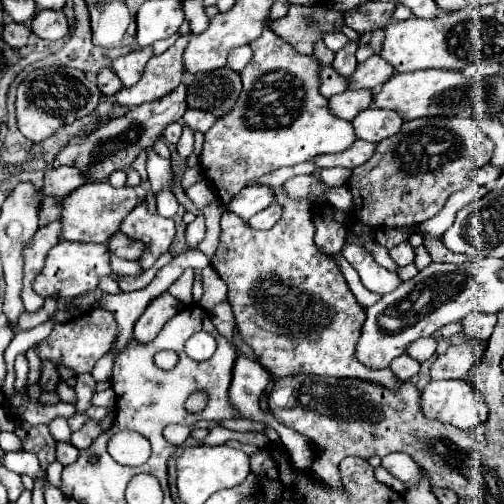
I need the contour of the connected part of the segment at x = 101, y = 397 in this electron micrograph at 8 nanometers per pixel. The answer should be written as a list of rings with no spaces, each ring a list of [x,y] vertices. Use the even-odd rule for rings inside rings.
[[[105,389],[105,391],[101,391],[101,393],[95,393],[93,399],[91,399],[91,403],[93,403],[93,405],[99,405],[99,407],[107,407],[107,405],[111,405],[111,403],[115,401],[113,397],[115,397],[113,391],[111,391],[111,389]]]

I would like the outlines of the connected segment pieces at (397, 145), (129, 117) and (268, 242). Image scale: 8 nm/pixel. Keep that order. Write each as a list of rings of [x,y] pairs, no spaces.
[[[423,117],[423,119],[415,119],[415,121],[405,121],[405,123],[403,123],[403,129],[401,129],[395,137],[389,137],[387,141],[381,141],[381,143],[379,143],[379,147],[377,147],[375,155],[371,157],[371,161],[367,161],[367,163],[363,163],[363,165],[359,165],[359,167],[353,169],[353,175],[351,175],[351,179],[349,179],[349,189],[351,189],[351,193],[353,193],[353,203],[355,203],[355,205],[353,205],[353,213],[355,213],[355,219],[367,221],[367,225],[371,225],[371,227],[403,227],[403,225],[423,223],[423,221],[435,217],[435,215],[443,209],[445,201],[449,199],[449,195],[451,195],[453,191],[457,191],[457,189],[463,187],[463,181],[465,181],[463,177],[465,177],[469,171],[477,169],[477,167],[483,167],[485,163],[489,163],[491,153],[493,153],[493,143],[479,131],[479,127],[473,125],[473,119],[469,119],[469,117],[453,117],[453,119]]]
[[[179,85],[179,89],[175,89],[175,93],[169,93],[167,97],[161,97],[161,101],[151,101],[147,105],[133,107],[125,115],[121,115],[117,119],[111,119],[109,123],[105,123],[97,131],[89,133],[87,139],[83,139],[81,143],[67,145],[55,157],[53,167],[69,165],[69,167],[75,167],[77,171],[81,171],[81,175],[89,183],[105,181],[113,171],[129,169],[131,163],[135,161],[135,157],[141,151],[147,151],[157,143],[157,139],[163,135],[163,131],[169,123],[181,121],[185,109],[187,109],[187,105],[185,105],[185,85]]]
[[[282,187],[275,188],[277,203],[285,207],[283,217],[269,229],[251,229],[233,211],[225,211],[221,217],[221,241],[215,253],[213,267],[229,287],[227,301],[233,307],[237,327],[245,343],[255,351],[259,363],[267,367],[275,377],[285,375],[319,375],[319,377],[353,377],[361,381],[371,381],[385,389],[399,389],[401,381],[391,369],[367,369],[357,359],[357,339],[361,337],[361,327],[365,321],[365,309],[357,303],[351,293],[341,267],[335,259],[319,253],[313,243],[313,217],[311,203],[307,199],[293,199]]]

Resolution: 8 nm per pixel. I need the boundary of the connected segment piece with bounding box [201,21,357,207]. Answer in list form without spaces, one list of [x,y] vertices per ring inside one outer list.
[[[269,21],[263,29],[263,35],[251,41],[251,49],[253,49],[253,63],[249,63],[241,73],[243,93],[239,95],[239,101],[235,103],[233,113],[227,117],[221,117],[205,133],[205,145],[201,153],[201,169],[209,177],[209,181],[215,185],[219,199],[225,207],[229,207],[231,199],[245,187],[245,183],[251,183],[253,179],[273,169],[311,161],[323,153],[341,153],[349,149],[357,139],[353,123],[341,117],[335,117],[331,109],[327,107],[329,99],[325,99],[319,93],[321,64],[315,57],[305,57],[305,55],[295,53],[291,45],[287,45],[281,37],[277,37],[269,29]]]

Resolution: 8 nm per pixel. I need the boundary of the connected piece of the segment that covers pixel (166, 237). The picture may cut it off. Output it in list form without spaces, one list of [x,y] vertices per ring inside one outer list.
[[[137,205],[133,213],[129,213],[123,223],[121,231],[131,239],[139,239],[145,243],[145,251],[139,259],[143,269],[149,269],[159,255],[163,255],[175,237],[175,221],[165,219],[161,215],[149,215],[143,205]]]

